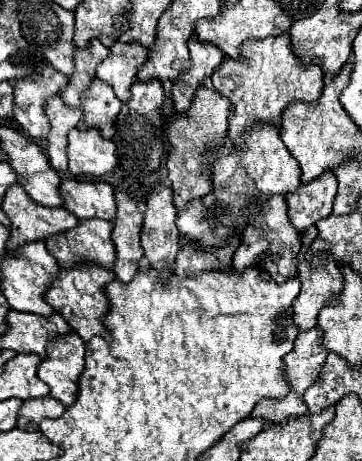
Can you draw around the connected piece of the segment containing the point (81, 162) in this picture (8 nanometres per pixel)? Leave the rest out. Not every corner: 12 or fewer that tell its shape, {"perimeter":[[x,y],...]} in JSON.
{"perimeter":[[98,130],[68,134],[72,176],[100,178],[118,166],[116,146]]}

